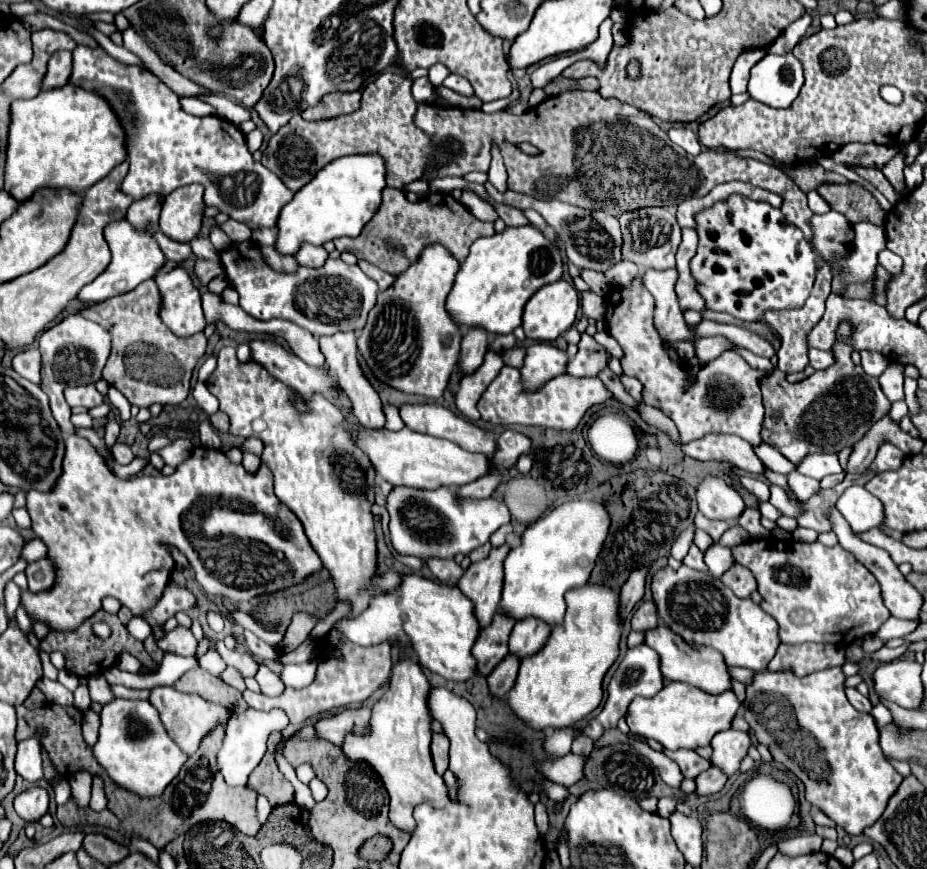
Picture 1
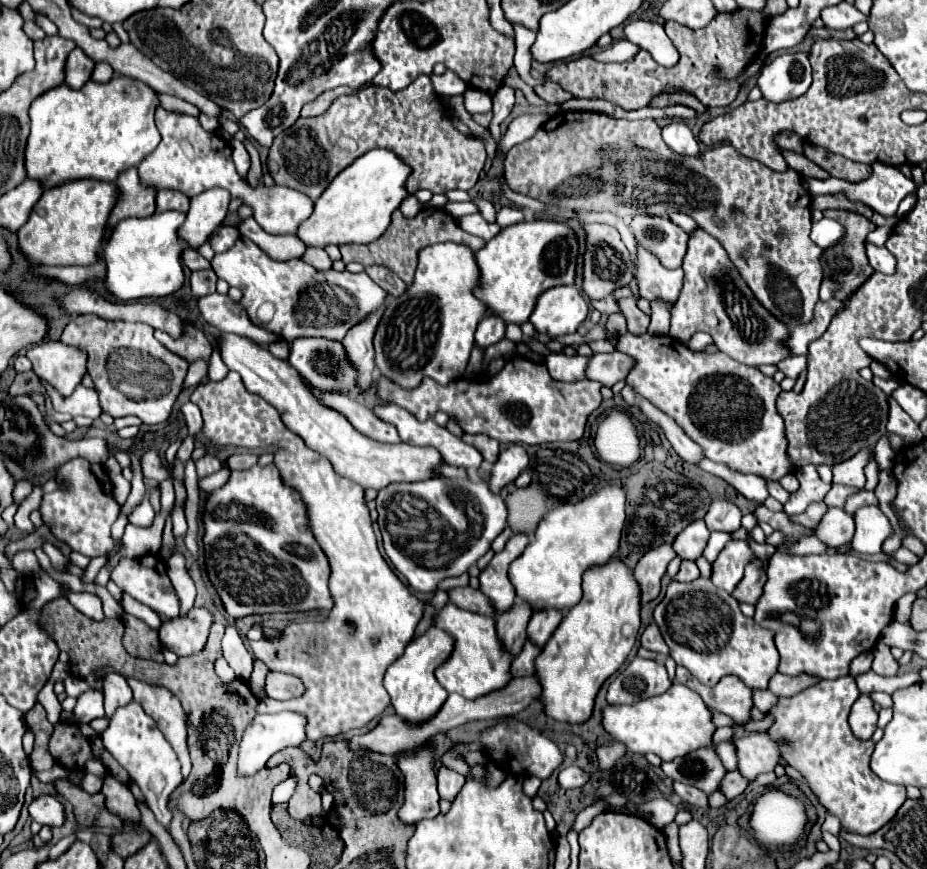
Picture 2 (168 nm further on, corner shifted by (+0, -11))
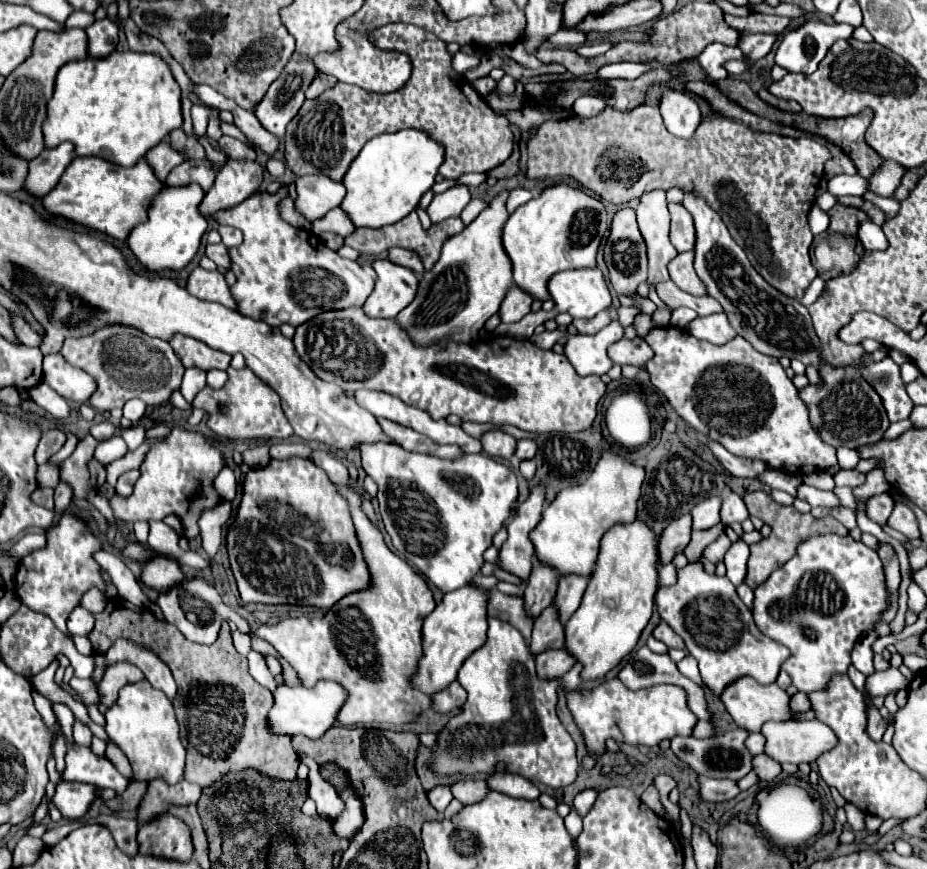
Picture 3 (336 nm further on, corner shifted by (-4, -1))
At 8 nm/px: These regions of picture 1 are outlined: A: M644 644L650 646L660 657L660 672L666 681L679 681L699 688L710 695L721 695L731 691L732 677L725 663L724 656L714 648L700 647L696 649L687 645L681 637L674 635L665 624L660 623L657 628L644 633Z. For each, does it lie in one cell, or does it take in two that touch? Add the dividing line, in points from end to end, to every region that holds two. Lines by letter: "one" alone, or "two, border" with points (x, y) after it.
A: one

